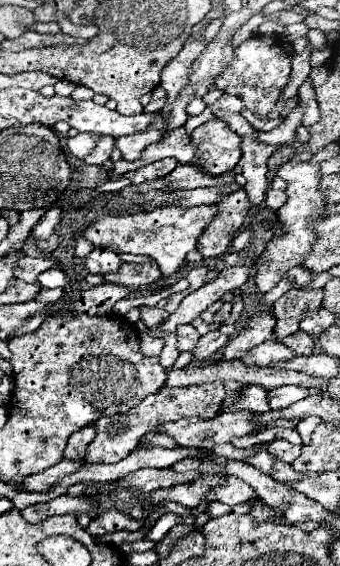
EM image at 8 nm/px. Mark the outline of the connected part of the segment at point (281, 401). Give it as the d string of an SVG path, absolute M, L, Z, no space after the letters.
M278 387L278 389L268 391L268 401L270 401L270 407L272 409L286 409L292 403L296 403L296 401L308 397L308 395L314 395L314 393L320 393L320 389L308 389L308 387Z

